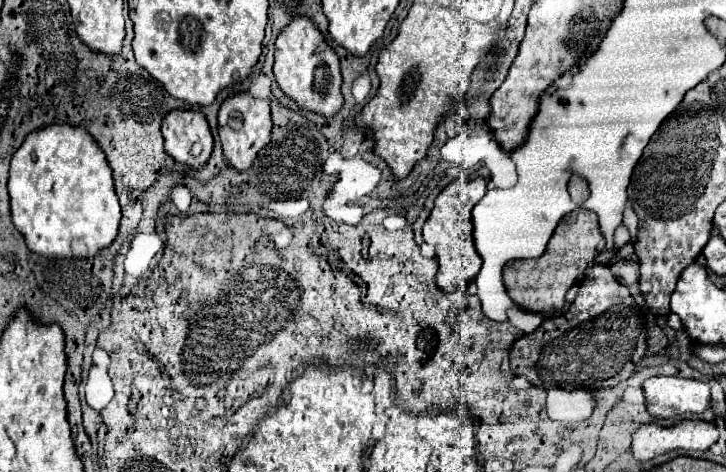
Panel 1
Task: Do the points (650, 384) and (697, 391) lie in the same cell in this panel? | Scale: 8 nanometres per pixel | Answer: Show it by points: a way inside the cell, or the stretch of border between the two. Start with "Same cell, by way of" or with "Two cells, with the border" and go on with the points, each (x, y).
Same cell, by way of (658, 388)

